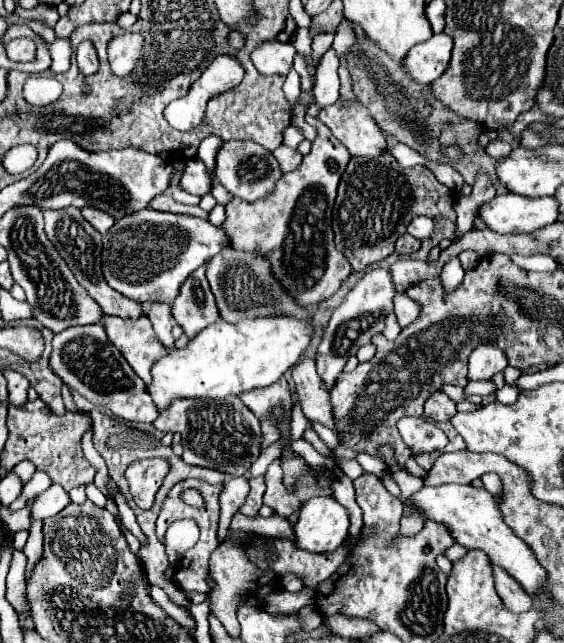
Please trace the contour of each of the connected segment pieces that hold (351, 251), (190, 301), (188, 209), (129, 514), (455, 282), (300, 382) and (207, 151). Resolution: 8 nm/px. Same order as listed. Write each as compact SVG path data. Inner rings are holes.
M383 152L377 158L351 158L347 170L341 176L337 200L333 206L333 232L335 246L345 254L351 268L355 272L365 270L369 264L375 264L395 252L395 240L407 232L409 222L415 216L445 216L455 220L455 194L445 186L433 188L427 194L405 194L419 192L421 182L407 182L405 168L397 164L397 160ZM409 186L409 188L405 188Z
M201 266L181 284L179 296L171 304L171 314L189 338L209 324L221 320L215 298L207 284L205 266Z
M169 192L153 198L149 206L155 208L155 210L159 210L159 212L177 212L177 214L189 214L189 216L199 216L199 218L205 218L207 220L207 212L205 210L201 210L199 206L179 204L179 202L173 200L173 196Z
M119 491L114 496L114 500L117 504L119 516L121 516L121 521L123 522L124 526L137 537L141 544L144 544L146 542L146 537L136 521L134 512L131 510L125 498Z
M451 258L445 266L443 266L443 272L441 272L441 276L439 276L439 280L441 280L441 284L443 284L443 290L447 290L447 292L451 292L451 290L455 290L461 282L463 282L463 268L461 268L461 262L459 262L459 258Z
M301 360L295 366L293 372L295 388L299 394L299 402L303 408L303 414L309 420L317 420L331 430L335 430L333 424L333 412L331 412L331 402L329 402L329 390L325 390L325 384L321 382L317 370L315 370L315 360Z
M207 136L199 146L199 154L197 156L201 156L201 160L207 164L207 168L211 172L213 172L213 166L215 166L215 154L217 154L217 150L221 145L222 141L218 136Z

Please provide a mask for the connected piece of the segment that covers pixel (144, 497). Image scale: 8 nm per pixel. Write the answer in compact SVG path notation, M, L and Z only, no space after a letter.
M163 458L139 460L127 468L127 474L131 474L131 476L125 476L129 482L129 492L139 508L149 510L153 506L155 494L167 474L167 468L169 466Z

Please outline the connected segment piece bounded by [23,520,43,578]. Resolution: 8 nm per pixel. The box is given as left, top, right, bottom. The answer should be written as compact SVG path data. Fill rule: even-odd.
M31 520L31 532L29 532L29 540L25 544L25 556L27 556L27 570L25 576L33 576L33 566L39 562L41 554L43 554L43 530L41 530L41 522L33 522Z

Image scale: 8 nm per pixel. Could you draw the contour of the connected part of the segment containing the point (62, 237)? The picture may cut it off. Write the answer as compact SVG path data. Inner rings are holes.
M65 208L65 210L47 210L45 212L45 234L59 250L61 258L67 262L67 266L73 270L77 282L87 288L89 296L103 308L103 314L107 316L121 316L121 318L141 318L145 316L145 310L139 302L133 302L125 298L123 294L117 294L111 290L111 286L105 282L101 274L101 234L85 222L81 212L77 208Z

